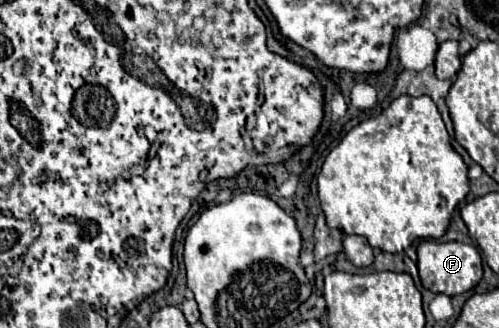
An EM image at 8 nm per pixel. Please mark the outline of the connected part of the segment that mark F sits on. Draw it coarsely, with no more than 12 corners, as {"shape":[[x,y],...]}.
{"shape":[[421,241],[425,289],[461,295],[481,277],[475,245]]}

